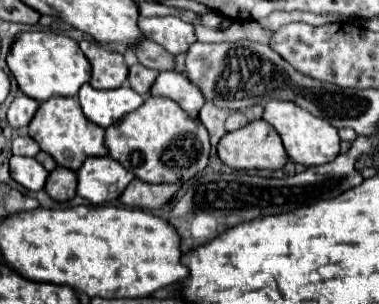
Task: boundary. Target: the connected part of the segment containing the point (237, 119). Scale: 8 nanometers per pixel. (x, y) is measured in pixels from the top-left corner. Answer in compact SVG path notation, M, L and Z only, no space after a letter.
M236 111L236 113L232 113L232 115L226 119L226 131L236 131L236 129L244 127L248 121L250 121L250 119L248 119L244 113Z

